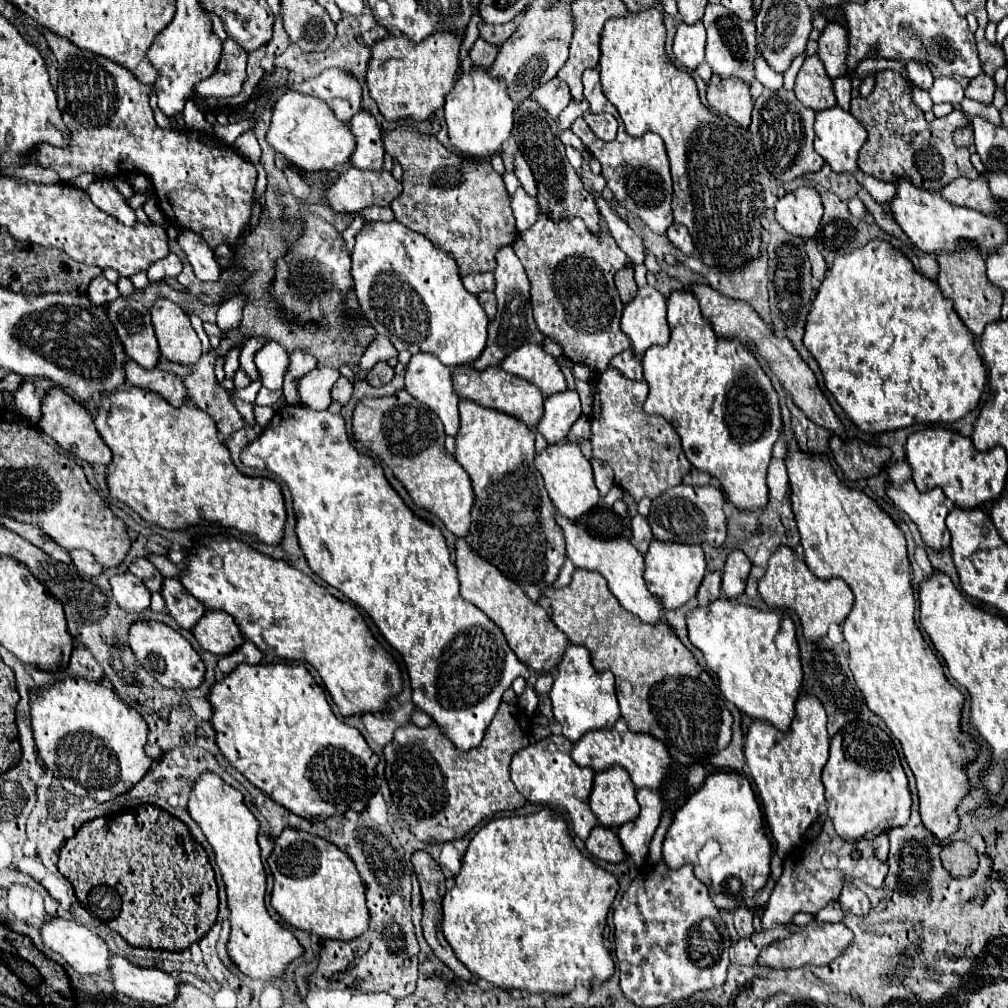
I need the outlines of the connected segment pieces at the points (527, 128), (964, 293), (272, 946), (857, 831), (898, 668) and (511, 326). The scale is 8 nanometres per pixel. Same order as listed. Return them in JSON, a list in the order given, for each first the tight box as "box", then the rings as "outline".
[{"box":[513,99,601,231],"outline":[[[525,99],[517,111],[515,111],[515,127],[513,127],[513,139],[517,141],[521,153],[529,161],[529,167],[533,169],[533,177],[537,181],[537,203],[541,213],[549,217],[551,221],[561,221],[569,217],[581,217],[585,225],[593,231],[601,231],[601,213],[597,209],[595,197],[585,189],[583,181],[579,179],[577,171],[569,165],[565,157],[565,145],[559,141],[561,127],[555,119],[551,119],[533,99]]]},{"box":[937,247,1003,339],"outline":[[[961,247],[953,255],[939,253],[939,277],[937,285],[943,291],[943,295],[953,301],[953,307],[961,321],[967,325],[967,329],[979,339],[985,325],[995,323],[1001,319],[1001,305],[1003,305],[1003,291],[995,287],[987,275],[985,275],[985,259],[979,255],[977,249],[973,247]]]},{"box":[187,773,305,979],"outline":[[[205,773],[197,779],[191,789],[191,799],[187,805],[189,815],[201,827],[209,845],[215,851],[215,861],[223,873],[223,883],[227,887],[229,911],[231,911],[231,935],[227,941],[227,953],[237,969],[251,979],[279,979],[291,961],[303,957],[305,949],[295,939],[295,935],[275,921],[265,907],[265,869],[261,863],[261,849],[257,843],[259,823],[253,813],[243,803],[243,795],[223,783],[217,775]]]},{"box":[823,723,911,841],"outline":[[[849,723],[831,739],[829,761],[823,769],[825,797],[835,831],[845,841],[875,839],[909,821],[911,795],[897,749],[883,729],[871,723]]]},{"box":[785,447,977,839],"outline":[[[787,447],[785,465],[789,473],[791,507],[799,527],[807,567],[821,579],[843,579],[855,595],[855,605],[841,625],[849,645],[849,667],[855,683],[865,695],[867,707],[885,721],[903,747],[903,755],[917,779],[923,825],[935,837],[947,839],[959,827],[955,809],[959,799],[967,793],[967,777],[961,773],[961,765],[973,759],[977,745],[959,729],[961,709],[965,703],[963,693],[947,681],[939,657],[915,623],[915,595],[911,587],[911,565],[905,535],[901,527],[883,509],[879,509],[871,497],[867,497],[863,491],[847,489],[839,481],[827,455]]]},{"box":[473,245,545,369],"outline":[[[511,245],[501,247],[497,251],[495,297],[497,297],[497,303],[499,303],[499,311],[497,311],[495,319],[489,323],[489,341],[487,341],[487,347],[481,353],[481,357],[473,363],[475,369],[485,369],[485,367],[491,367],[491,365],[499,365],[513,349],[517,349],[517,347],[521,347],[525,343],[539,343],[539,345],[543,345],[543,339],[545,339],[545,335],[537,329],[537,325],[533,321],[529,277],[525,273],[521,261],[513,253]]]}]

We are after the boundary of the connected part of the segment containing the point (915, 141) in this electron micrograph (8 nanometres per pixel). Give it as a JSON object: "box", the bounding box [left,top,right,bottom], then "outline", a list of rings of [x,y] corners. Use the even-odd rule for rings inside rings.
{"box":[851,71,979,191],"outline":[[[879,71],[875,75],[873,93],[869,97],[851,99],[851,115],[857,117],[861,121],[861,125],[867,129],[867,141],[861,147],[861,153],[859,153],[859,169],[863,173],[879,179],[879,181],[897,183],[899,179],[907,179],[913,185],[921,187],[921,189],[937,191],[937,189],[945,187],[947,183],[951,183],[957,177],[969,177],[969,179],[979,177],[977,169],[969,161],[969,151],[967,149],[957,149],[953,145],[953,131],[957,127],[965,127],[969,123],[969,119],[963,115],[963,111],[955,109],[947,117],[933,119],[931,123],[927,123],[925,117],[923,117],[923,111],[913,101],[911,85],[897,71]]]}

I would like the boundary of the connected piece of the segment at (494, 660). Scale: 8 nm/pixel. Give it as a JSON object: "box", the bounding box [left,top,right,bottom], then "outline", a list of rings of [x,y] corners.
{"box":[241,405,529,751],"outline":[[[289,405],[289,407],[281,407],[277,409],[273,421],[267,425],[267,429],[253,441],[249,443],[243,453],[241,453],[241,461],[245,467],[253,467],[253,469],[265,469],[273,475],[277,475],[281,481],[287,483],[291,495],[293,495],[293,509],[295,509],[295,515],[297,515],[297,525],[295,525],[295,531],[297,531],[297,539],[299,539],[299,547],[311,567],[311,571],[315,575],[319,575],[327,585],[339,589],[345,597],[349,597],[357,607],[365,609],[365,613],[373,619],[373,623],[379,627],[381,635],[387,639],[387,643],[397,649],[405,661],[405,667],[407,667],[407,673],[409,673],[409,679],[411,679],[411,689],[413,689],[413,705],[415,709],[427,713],[433,723],[439,727],[441,735],[445,735],[449,741],[453,741],[453,745],[461,751],[467,751],[467,749],[473,749],[481,743],[487,727],[491,725],[497,709],[499,709],[499,703],[501,703],[501,697],[505,693],[505,689],[511,687],[511,683],[515,681],[515,677],[529,677],[529,669],[515,657],[515,653],[511,653],[501,629],[489,621],[489,617],[477,609],[475,605],[467,603],[461,593],[459,593],[459,579],[457,579],[457,569],[455,565],[451,563],[451,553],[445,545],[445,537],[441,535],[439,527],[433,527],[421,519],[417,519],[409,509],[407,505],[403,503],[403,499],[393,491],[393,487],[387,483],[385,475],[383,475],[383,467],[377,465],[369,455],[363,455],[359,453],[347,439],[347,433],[345,433],[345,421],[341,415],[331,415],[329,411],[313,411],[313,409],[307,409],[303,405]]]}

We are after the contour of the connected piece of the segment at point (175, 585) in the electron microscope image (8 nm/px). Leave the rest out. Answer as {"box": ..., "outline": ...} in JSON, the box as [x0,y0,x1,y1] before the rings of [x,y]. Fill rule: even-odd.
{"box":[161,577,205,629],"outline":[[[177,577],[165,579],[165,585],[161,589],[161,595],[165,599],[165,611],[183,627],[183,629],[193,629],[195,623],[201,619],[205,613],[205,607],[201,601],[191,597],[183,585],[179,583]]]}

